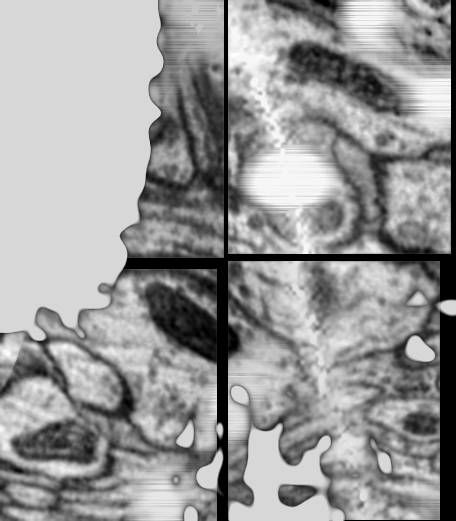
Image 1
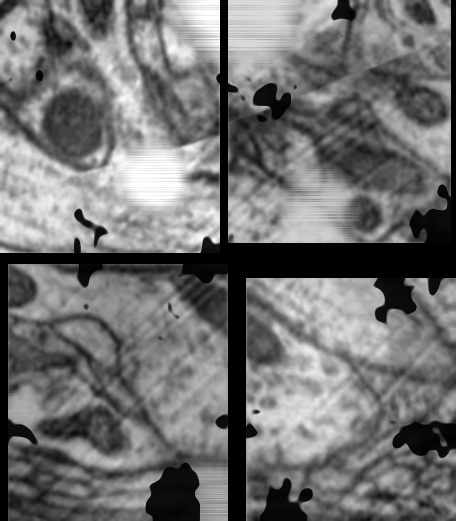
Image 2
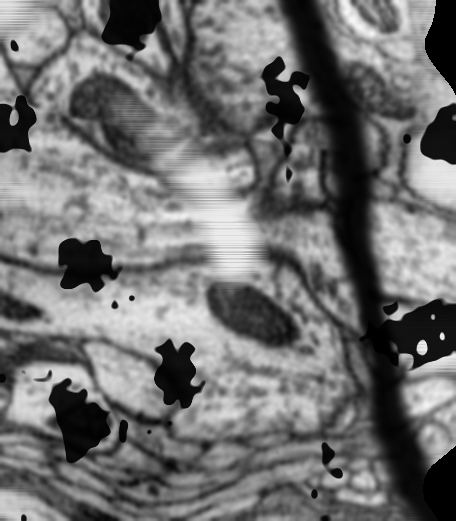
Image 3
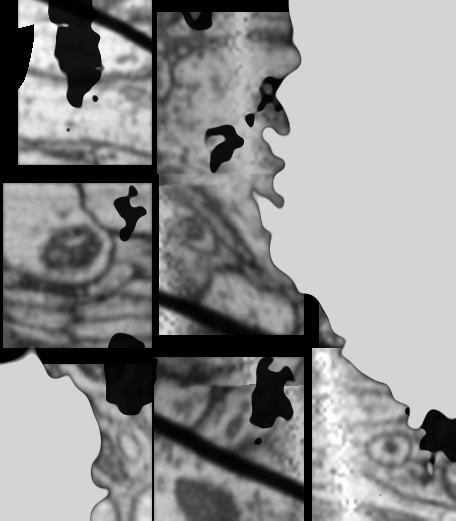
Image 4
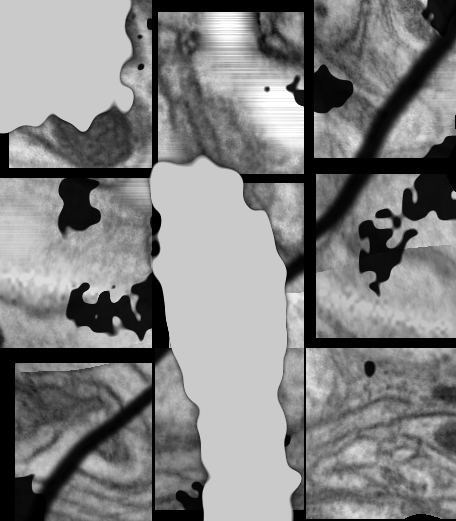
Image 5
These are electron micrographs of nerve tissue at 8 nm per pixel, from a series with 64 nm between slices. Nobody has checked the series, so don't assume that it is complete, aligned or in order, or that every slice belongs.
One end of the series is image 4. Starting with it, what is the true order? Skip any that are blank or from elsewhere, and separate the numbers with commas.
4, 3, 1, 5, 2

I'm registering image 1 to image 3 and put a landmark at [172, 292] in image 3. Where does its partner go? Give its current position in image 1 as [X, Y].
[121, 295]

